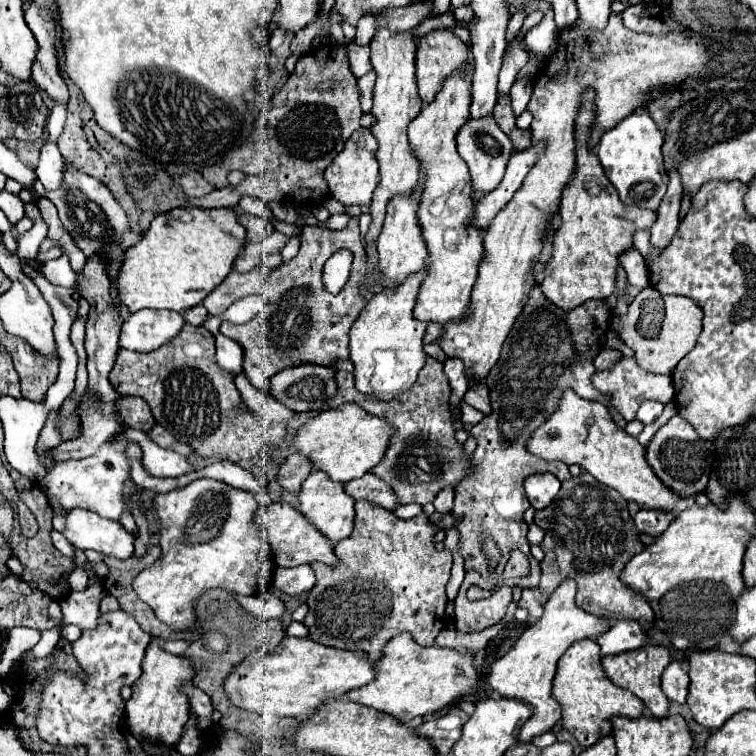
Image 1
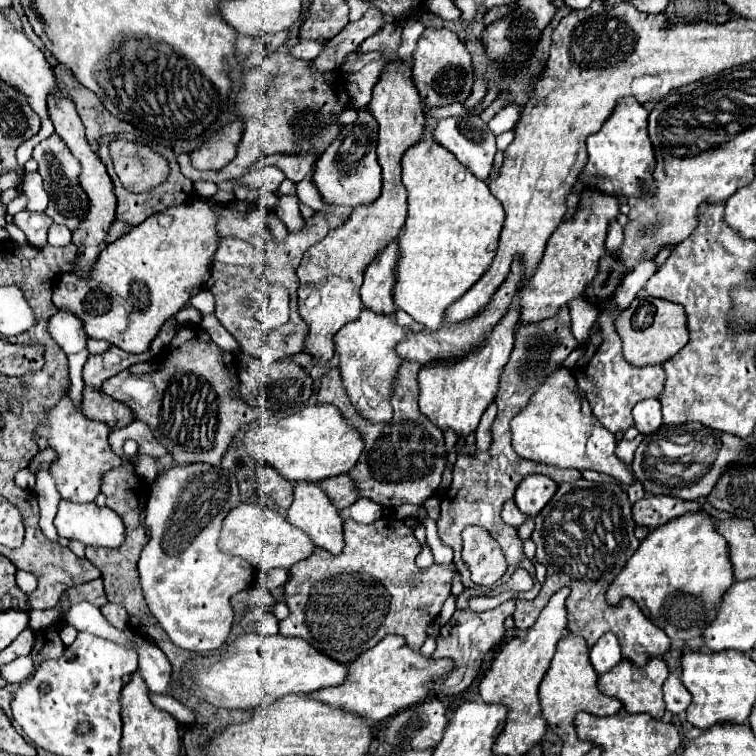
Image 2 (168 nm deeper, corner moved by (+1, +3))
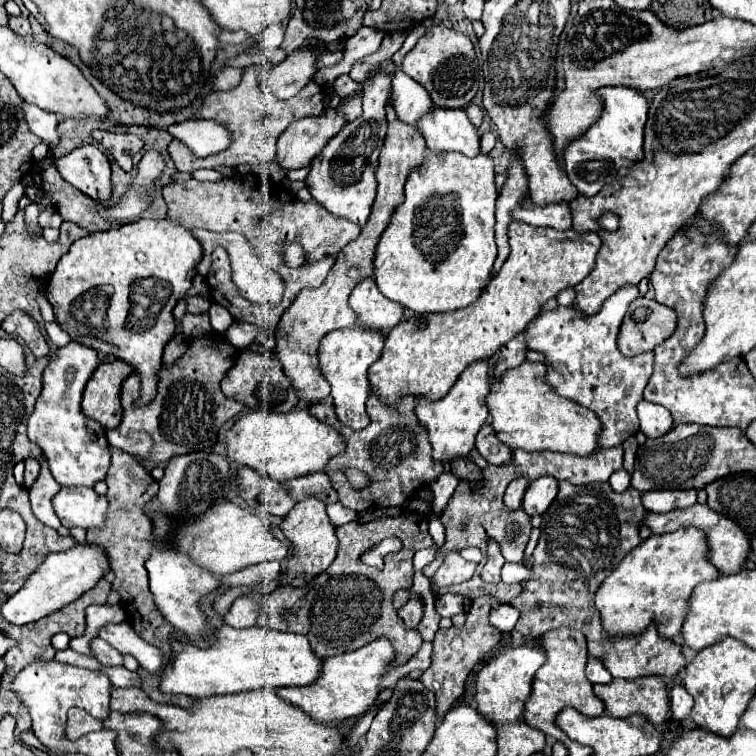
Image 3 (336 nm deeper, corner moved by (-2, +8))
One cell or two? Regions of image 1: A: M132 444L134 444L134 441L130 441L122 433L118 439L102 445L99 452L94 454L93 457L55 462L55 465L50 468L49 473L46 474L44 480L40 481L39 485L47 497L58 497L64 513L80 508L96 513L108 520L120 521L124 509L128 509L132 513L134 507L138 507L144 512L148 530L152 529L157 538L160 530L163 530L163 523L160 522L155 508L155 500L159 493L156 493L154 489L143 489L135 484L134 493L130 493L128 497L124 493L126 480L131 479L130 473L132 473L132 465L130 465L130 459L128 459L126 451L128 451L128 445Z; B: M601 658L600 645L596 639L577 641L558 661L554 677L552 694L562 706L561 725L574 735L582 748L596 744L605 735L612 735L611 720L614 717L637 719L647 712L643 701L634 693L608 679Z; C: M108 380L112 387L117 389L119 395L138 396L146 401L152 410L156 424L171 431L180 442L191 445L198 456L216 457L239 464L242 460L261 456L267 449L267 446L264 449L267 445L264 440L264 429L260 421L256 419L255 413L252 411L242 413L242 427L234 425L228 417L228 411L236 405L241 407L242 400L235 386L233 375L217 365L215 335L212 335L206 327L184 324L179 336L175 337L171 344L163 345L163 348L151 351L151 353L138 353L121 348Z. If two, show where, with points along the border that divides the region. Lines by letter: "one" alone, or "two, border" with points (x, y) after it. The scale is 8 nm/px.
A: one
B: one
C: one

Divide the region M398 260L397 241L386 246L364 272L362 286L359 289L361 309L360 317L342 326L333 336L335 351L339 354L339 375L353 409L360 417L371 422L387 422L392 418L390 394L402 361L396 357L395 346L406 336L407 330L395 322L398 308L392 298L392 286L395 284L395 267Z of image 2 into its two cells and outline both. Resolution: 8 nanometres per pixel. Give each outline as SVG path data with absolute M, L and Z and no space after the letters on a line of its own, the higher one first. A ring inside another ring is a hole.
M397 241L386 246L364 272L359 289L360 302L370 312L395 318L396 308L392 298L395 284L395 267L398 260Z
M365 307L360 317L342 326L333 336L335 351L339 354L339 375L353 409L371 422L387 422L392 418L390 394L402 361L396 357L395 346L406 336L407 330L396 324L395 318L375 314Z

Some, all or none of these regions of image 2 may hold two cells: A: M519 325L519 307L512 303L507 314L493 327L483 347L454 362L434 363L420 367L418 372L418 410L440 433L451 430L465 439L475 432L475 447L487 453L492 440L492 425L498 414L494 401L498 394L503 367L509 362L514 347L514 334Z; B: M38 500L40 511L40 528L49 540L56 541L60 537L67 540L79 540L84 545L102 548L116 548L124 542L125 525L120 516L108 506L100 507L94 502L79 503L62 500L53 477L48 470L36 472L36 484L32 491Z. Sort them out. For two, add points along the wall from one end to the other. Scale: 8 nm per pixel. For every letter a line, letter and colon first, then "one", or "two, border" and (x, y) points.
A: two, border (493, 403), (482, 413), (475, 431)
B: two, border (61, 499), (57, 504), (53, 519), (53, 525), (59, 537)

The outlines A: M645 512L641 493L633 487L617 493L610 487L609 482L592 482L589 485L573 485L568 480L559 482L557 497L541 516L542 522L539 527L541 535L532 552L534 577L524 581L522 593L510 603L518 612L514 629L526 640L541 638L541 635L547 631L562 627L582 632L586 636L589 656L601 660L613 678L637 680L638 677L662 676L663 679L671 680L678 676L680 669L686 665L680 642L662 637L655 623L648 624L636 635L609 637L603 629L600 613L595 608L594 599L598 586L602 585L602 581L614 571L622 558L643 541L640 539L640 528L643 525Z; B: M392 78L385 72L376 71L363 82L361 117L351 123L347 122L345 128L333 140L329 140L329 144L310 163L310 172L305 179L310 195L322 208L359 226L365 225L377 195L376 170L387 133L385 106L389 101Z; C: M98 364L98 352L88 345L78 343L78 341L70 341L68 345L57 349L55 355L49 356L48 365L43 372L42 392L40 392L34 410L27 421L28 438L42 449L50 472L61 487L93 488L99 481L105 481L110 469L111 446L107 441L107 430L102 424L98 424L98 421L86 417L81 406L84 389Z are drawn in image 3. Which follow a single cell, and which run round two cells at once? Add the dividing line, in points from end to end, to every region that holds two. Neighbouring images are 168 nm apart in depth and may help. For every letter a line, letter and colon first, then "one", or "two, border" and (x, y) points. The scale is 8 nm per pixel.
A: one
B: one
C: one

